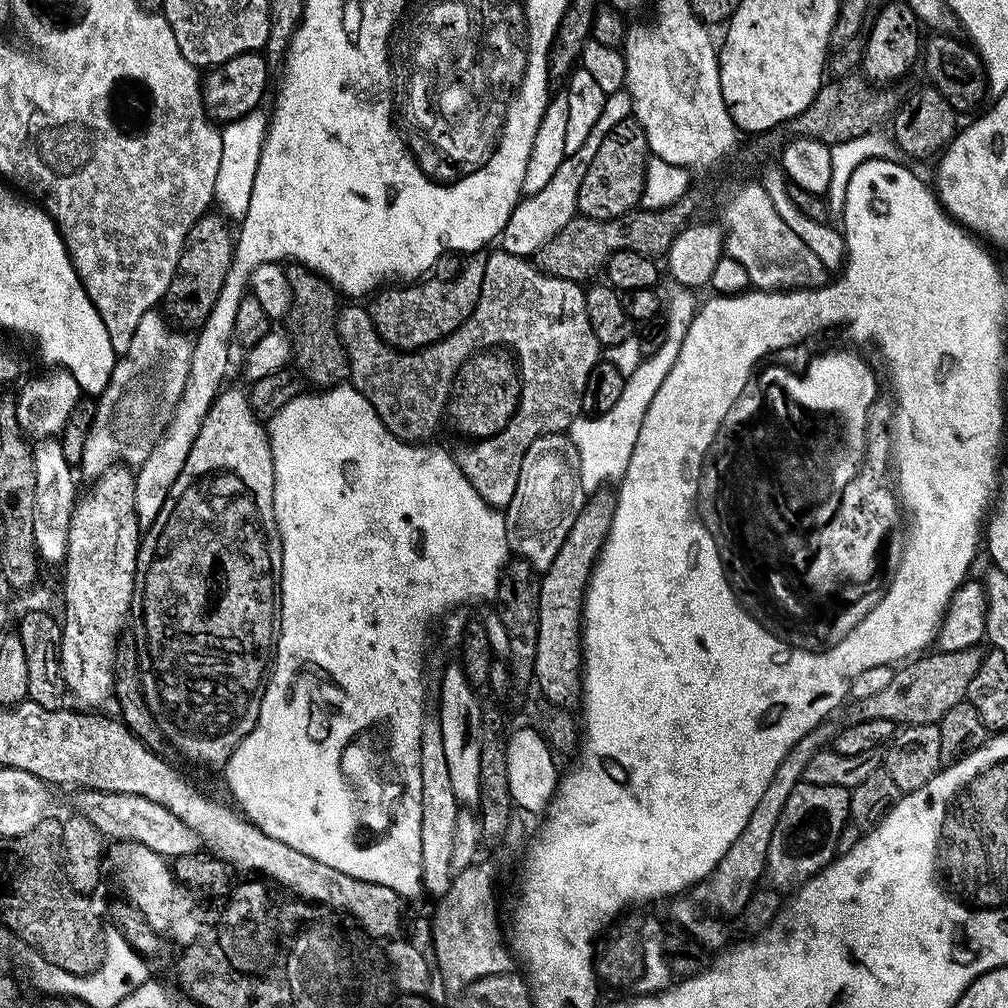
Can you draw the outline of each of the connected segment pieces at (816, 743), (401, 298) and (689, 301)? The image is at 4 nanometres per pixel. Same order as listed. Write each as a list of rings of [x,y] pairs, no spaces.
[[[828,722],[818,725],[789,750],[784,761],[778,766],[778,770],[774,770],[774,778],[770,778],[770,786],[762,790],[762,798],[758,798],[758,806],[754,806],[754,814],[750,814],[746,826],[742,826],[742,834],[734,838],[730,850],[726,850],[726,854],[712,871],[707,887],[709,886],[708,892],[712,895],[712,904],[718,911],[725,912],[728,916],[736,916],[747,909],[753,892],[757,891],[759,884],[756,883],[759,882],[760,876],[762,880],[768,867],[770,838],[774,834],[778,814],[782,814],[782,806],[786,806],[786,798],[790,798],[790,790],[794,790],[794,786],[798,786],[804,780],[806,762],[810,762],[810,758],[814,758],[814,754],[831,741],[834,728],[830,725],[831,723]]]
[[[472,254],[467,257],[468,260],[464,264],[464,269],[461,270],[460,273],[457,274],[453,280],[428,280],[432,278],[424,278],[419,282],[408,282],[403,286],[384,286],[379,289],[367,301],[366,307],[368,309],[368,317],[372,320],[372,325],[374,326],[374,330],[384,341],[391,346],[391,348],[399,348],[402,352],[414,352],[417,348],[425,348],[426,346],[430,346],[431,344],[437,344],[439,340],[445,340],[454,330],[458,330],[458,326],[462,326],[462,322],[466,322],[466,318],[470,318],[470,314],[474,310],[474,306],[478,302],[478,294],[482,290],[482,278],[484,277],[484,267],[486,266],[486,255],[484,254]]]
[[[675,290],[666,296],[666,321],[668,337],[665,345],[652,357],[643,357],[633,372],[627,373],[622,395],[618,397],[614,410],[606,410],[601,416],[585,416],[572,421],[570,435],[578,450],[580,459],[580,485],[586,494],[595,494],[611,480],[619,481],[632,463],[634,446],[638,442],[638,434],[642,426],[642,418],[646,418],[646,410],[650,410],[650,402],[654,402],[654,394],[666,382],[666,374],[674,366],[678,358],[678,350],[682,350],[682,342],[686,338],[686,330],[692,317],[696,315],[698,300],[688,290]]]

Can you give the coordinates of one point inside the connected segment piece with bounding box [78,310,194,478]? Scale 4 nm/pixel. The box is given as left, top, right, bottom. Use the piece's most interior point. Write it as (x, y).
(139, 402)

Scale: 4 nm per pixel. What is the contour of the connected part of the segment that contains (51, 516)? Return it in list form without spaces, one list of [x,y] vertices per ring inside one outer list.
[[[59,439],[39,441],[35,445],[33,455],[36,478],[34,540],[37,555],[43,563],[59,565],[65,558],[66,546],[69,544],[70,522],[78,499],[76,482],[72,474],[74,470],[66,462]]]

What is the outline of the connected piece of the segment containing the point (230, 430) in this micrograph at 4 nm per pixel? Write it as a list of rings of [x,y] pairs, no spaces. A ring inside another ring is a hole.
[[[228,386],[210,406],[208,417],[202,422],[202,430],[198,430],[198,438],[194,438],[190,458],[186,458],[186,466],[182,466],[182,474],[178,474],[178,482],[170,486],[170,494],[166,494],[166,503],[162,505],[162,510],[158,510],[158,518],[154,518],[152,525],[143,533],[140,552],[136,555],[136,581],[130,613],[130,632],[136,638],[146,706],[150,706],[150,714],[154,714],[165,741],[171,747],[173,744],[186,759],[193,760],[196,764],[205,764],[206,767],[216,770],[223,769],[236,747],[250,734],[250,730],[254,730],[258,722],[258,710],[262,706],[264,685],[270,675],[278,635],[278,593],[281,574],[282,538],[274,514],[272,441],[261,417],[257,416],[252,408],[249,393],[239,392],[238,389]]]

